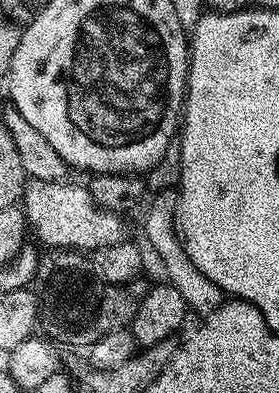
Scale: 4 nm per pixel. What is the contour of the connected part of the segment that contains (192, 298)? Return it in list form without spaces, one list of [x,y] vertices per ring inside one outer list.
[[[172,187],[172,189],[158,192],[152,201],[149,200],[148,206],[150,205],[150,207],[144,217],[144,233],[151,249],[164,267],[167,282],[178,289],[178,293],[182,294],[182,299],[186,301],[189,310],[194,315],[198,314],[199,317],[205,319],[220,308],[224,302],[224,294],[189,261],[188,255],[185,253],[184,244],[181,242],[175,226],[175,205],[178,195],[179,190]]]

